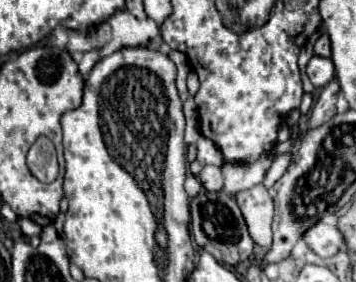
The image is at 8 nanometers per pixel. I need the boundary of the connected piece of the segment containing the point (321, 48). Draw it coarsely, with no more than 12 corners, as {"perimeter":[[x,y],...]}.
{"perimeter":[[323,33],[315,43],[315,53],[321,57],[331,55],[331,39]]}

